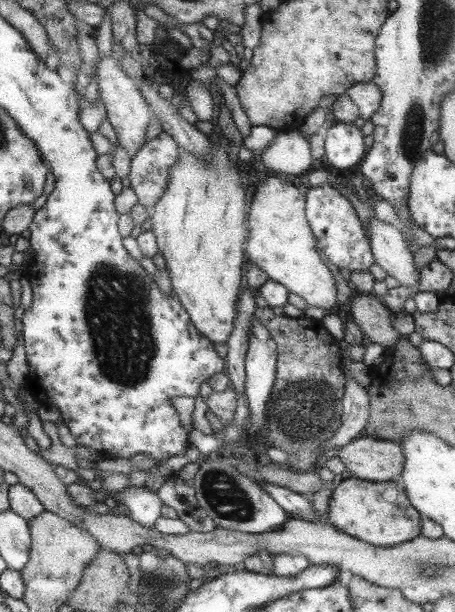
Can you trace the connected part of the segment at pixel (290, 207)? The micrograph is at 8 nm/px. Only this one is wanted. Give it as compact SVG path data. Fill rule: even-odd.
M266 175L255 187L247 216L246 252L250 264L259 267L269 279L285 286L289 293L305 300L307 307L331 310L335 304L335 280L321 262L310 224L303 214L303 196L297 187Z

